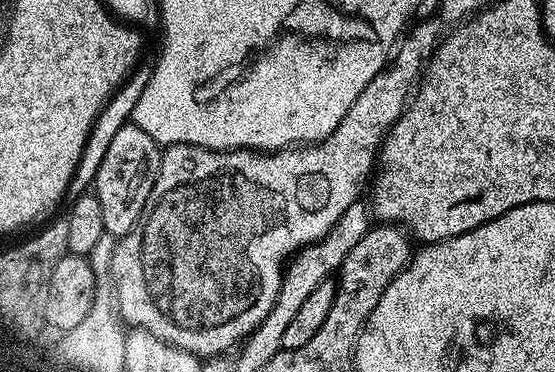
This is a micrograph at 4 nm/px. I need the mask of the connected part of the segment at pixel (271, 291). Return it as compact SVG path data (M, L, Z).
M421 20L421 23L413 31L411 31L412 29L408 31L408 34L410 33L409 39L407 39L407 34L404 41L396 47L395 53L385 69L373 77L371 84L367 84L367 88L363 88L363 92L359 92L355 104L351 104L351 108L347 108L347 116L343 116L343 120L339 120L335 132L331 132L331 136L327 136L322 142L297 144L292 148L272 152L254 152L244 148L240 150L206 150L204 146L182 146L180 144L164 147L161 167L157 170L157 179L151 188L151 196L141 214L139 229L136 233L130 232L124 238L116 239L116 246L111 256L111 286L115 291L115 309L120 321L130 327L145 327L159 341L186 350L187 353L196 356L204 356L203 354L207 354L205 356L222 355L221 352L228 346L233 344L235 346L252 333L254 328L265 319L267 312L271 312L271 304L275 304L275 296L281 287L283 263L286 259L294 252L300 251L306 246L312 246L314 242L319 241L333 227L335 220L339 220L339 216L343 216L343 212L347 212L347 208L351 208L351 204L358 201L360 194L357 193L364 186L366 189L375 170L381 142L389 135L389 129L394 126L399 120L399 116L405 111L405 107L424 71L425 63L429 61L433 51L437 48L437 43L443 37L443 29L441 30L440 24L433 21L437 20Z

